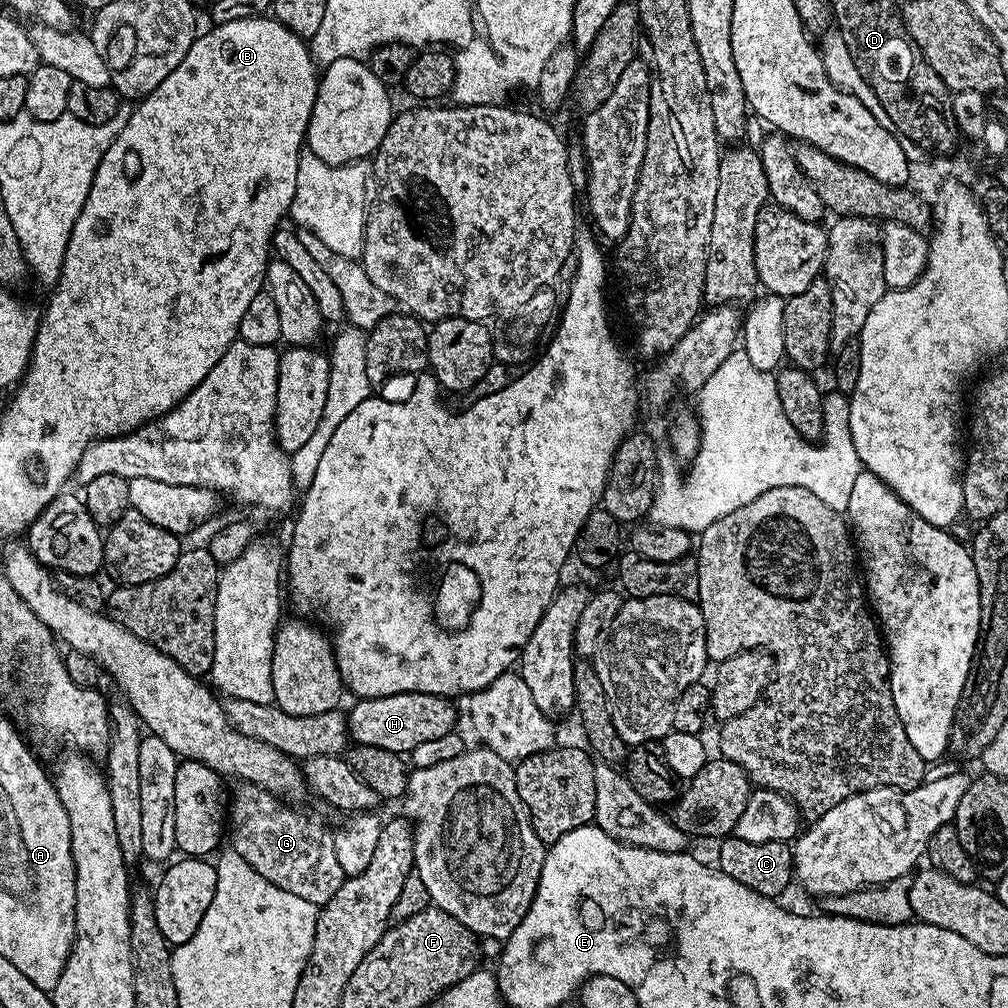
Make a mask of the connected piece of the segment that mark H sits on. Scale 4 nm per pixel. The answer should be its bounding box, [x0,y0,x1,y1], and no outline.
[350,692,457,754]

